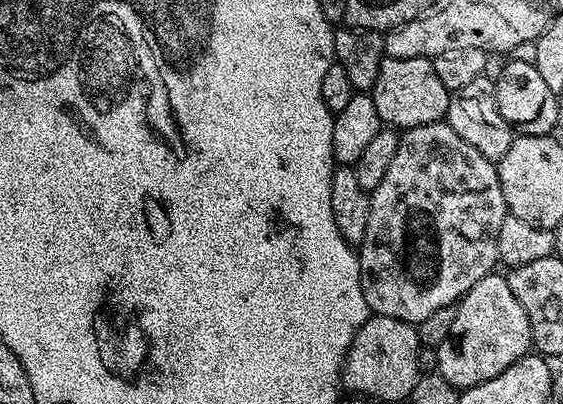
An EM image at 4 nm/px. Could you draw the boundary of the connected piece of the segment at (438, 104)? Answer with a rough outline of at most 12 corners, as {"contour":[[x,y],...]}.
{"contour":[[385,56],[370,95],[381,125],[439,124],[450,93],[427,56]]}

